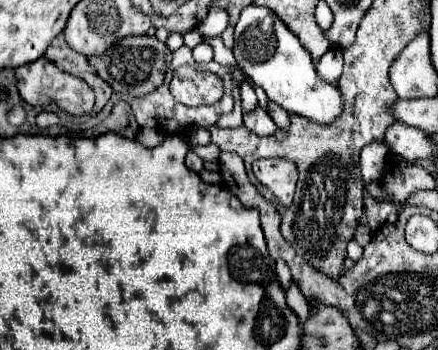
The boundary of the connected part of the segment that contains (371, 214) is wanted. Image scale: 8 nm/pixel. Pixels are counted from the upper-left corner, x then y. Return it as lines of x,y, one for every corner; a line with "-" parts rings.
364,192
364,210
366,210
366,220
368,220
368,226
372,230
378,230
380,224
386,222
388,214
392,212
400,212
404,206
392,206
388,202
380,202
380,200
374,200
368,192

